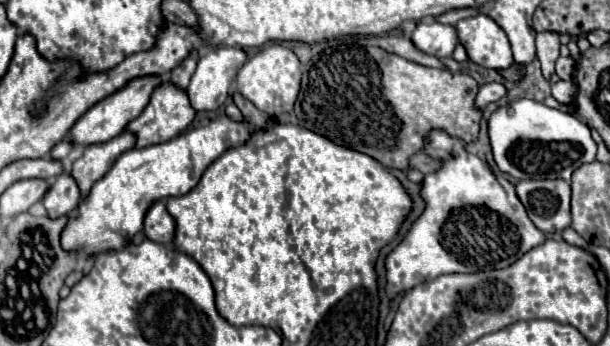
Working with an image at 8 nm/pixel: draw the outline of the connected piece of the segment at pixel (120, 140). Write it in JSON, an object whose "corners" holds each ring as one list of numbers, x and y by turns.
{"corners":[[124,131,122,135,110,139,110,143,102,143,98,147,86,147,72,167,72,175,74,179,78,179,78,187,82,187,82,197,88,195,88,189,110,171,116,157,120,157,120,153,132,149,134,145,136,135]]}

